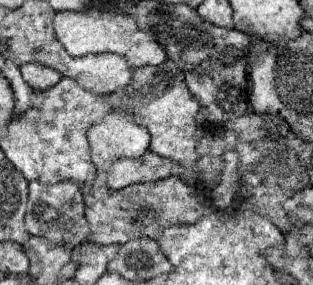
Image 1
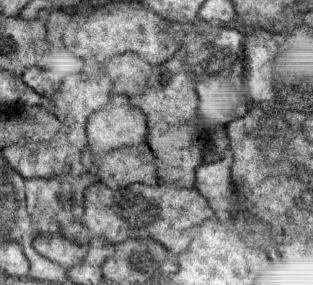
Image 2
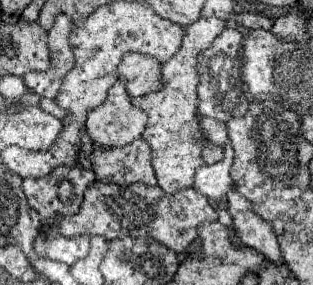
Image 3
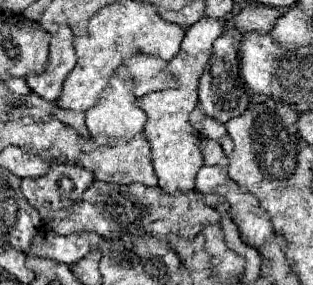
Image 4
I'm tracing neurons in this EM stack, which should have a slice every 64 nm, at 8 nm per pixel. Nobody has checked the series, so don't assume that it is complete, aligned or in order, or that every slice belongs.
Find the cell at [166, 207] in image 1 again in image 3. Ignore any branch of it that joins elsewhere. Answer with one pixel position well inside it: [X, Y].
[114, 212]

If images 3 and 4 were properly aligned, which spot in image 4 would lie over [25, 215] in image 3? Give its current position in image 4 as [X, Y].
[25, 215]

